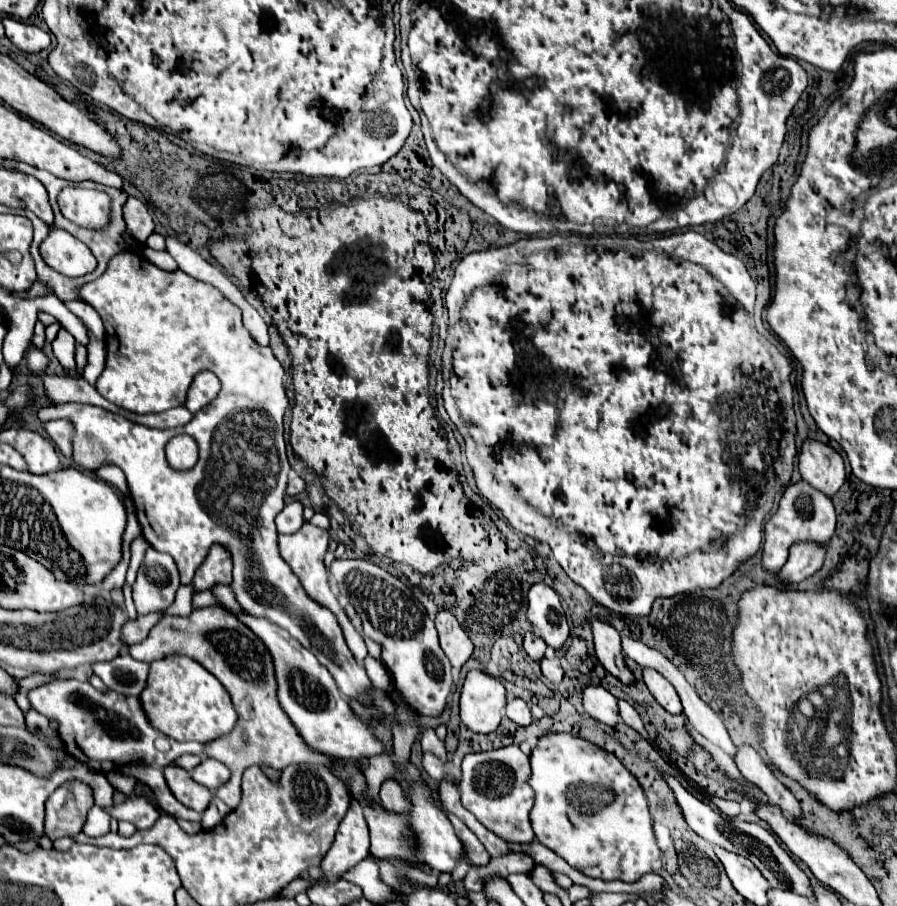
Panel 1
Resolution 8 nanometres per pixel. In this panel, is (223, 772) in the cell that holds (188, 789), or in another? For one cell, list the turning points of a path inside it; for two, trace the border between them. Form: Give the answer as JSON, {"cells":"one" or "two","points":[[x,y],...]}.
{"cells":"two","points":[[190,772],[191,779],[193,779],[193,781],[196,781],[199,785],[204,785],[213,793]]}

